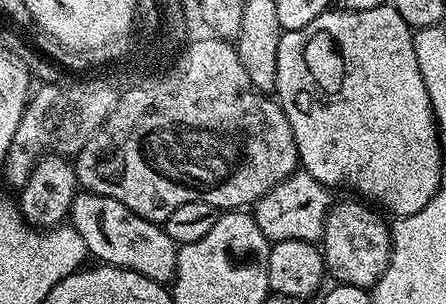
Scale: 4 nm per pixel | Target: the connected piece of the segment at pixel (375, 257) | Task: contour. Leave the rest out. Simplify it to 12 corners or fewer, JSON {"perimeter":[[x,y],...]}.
{"perimeter":[[330,205],[319,249],[330,279],[372,288],[393,251],[372,205]]}

